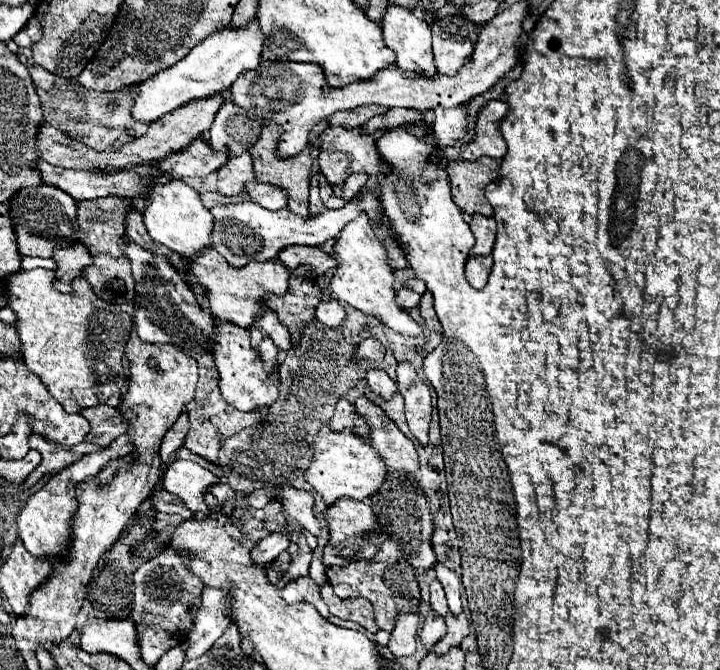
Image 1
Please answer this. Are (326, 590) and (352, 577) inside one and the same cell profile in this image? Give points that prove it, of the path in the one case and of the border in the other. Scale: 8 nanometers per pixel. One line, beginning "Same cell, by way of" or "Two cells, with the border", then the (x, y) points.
Two cells, with the border (328, 582), (333, 587), (334, 592), (343, 599), (368, 599), (373, 604), (375, 621), (380, 630)

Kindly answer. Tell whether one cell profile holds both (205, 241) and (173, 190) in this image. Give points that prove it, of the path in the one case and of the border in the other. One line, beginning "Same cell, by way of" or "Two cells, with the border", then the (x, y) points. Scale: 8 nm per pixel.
Same cell, by way of (201, 223)

